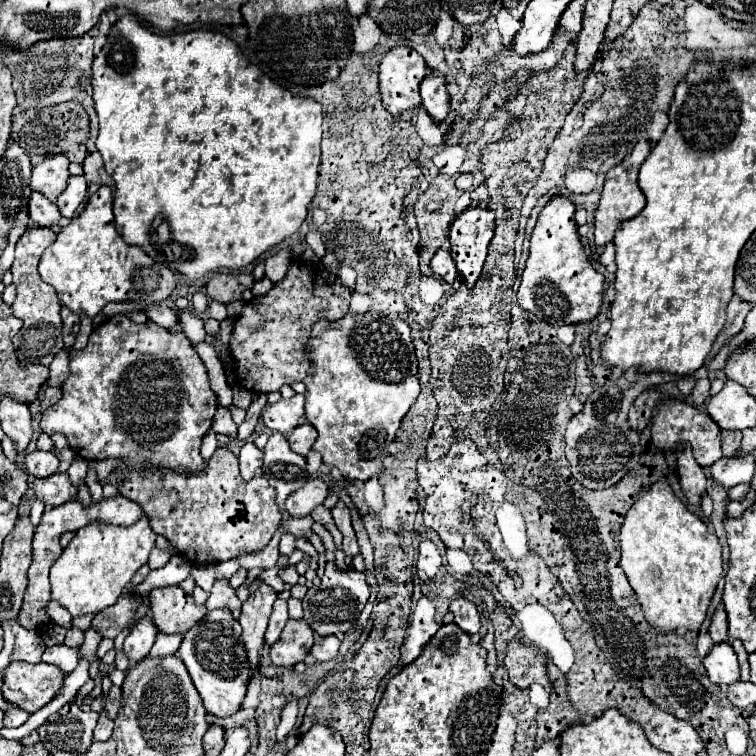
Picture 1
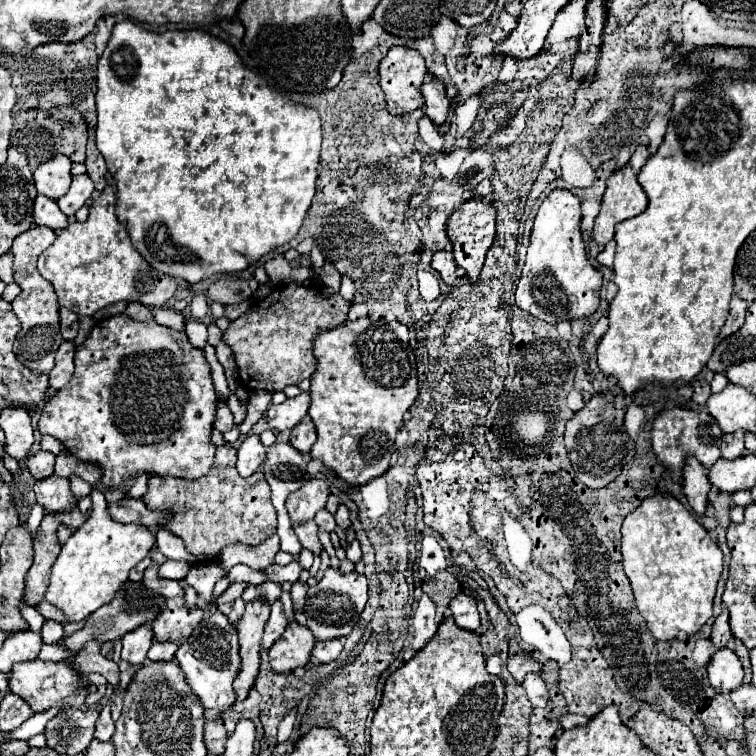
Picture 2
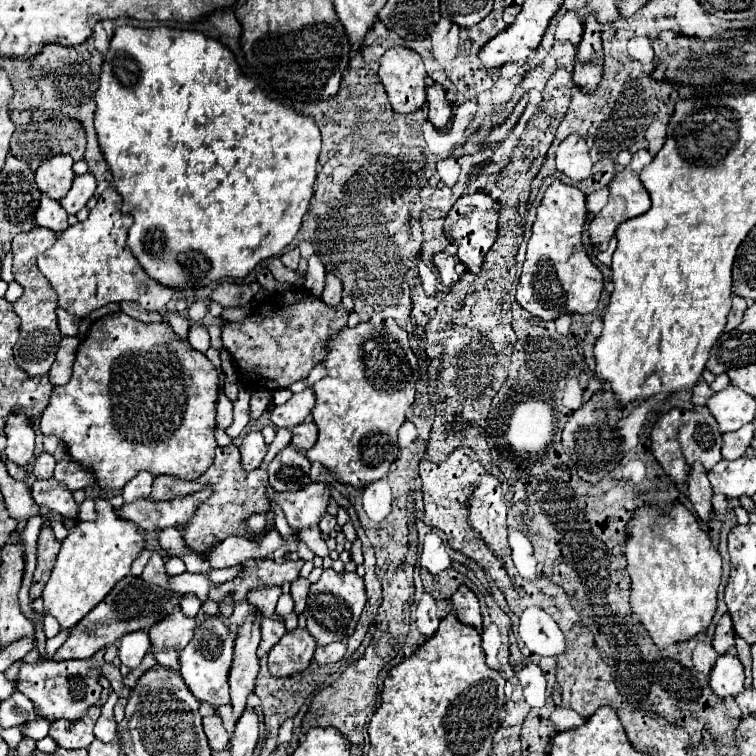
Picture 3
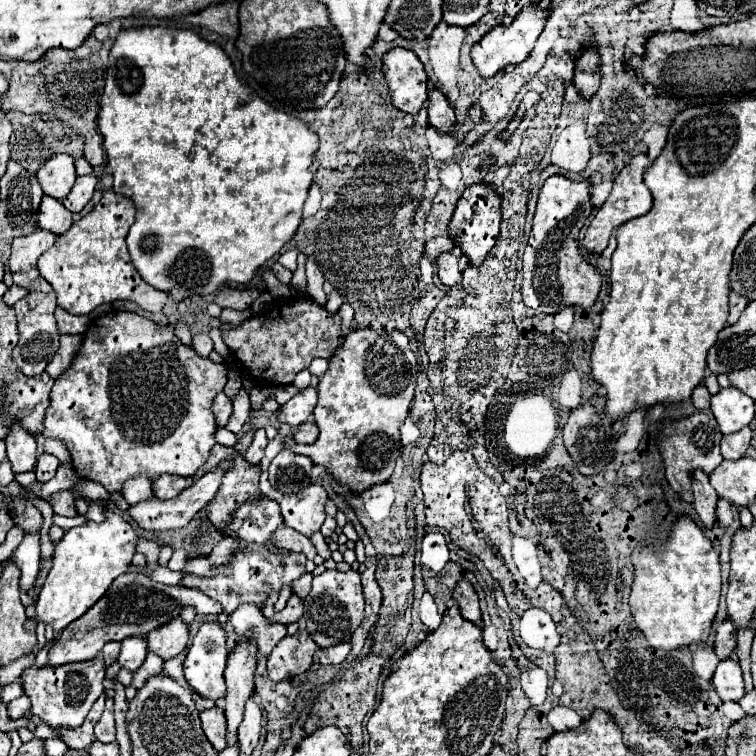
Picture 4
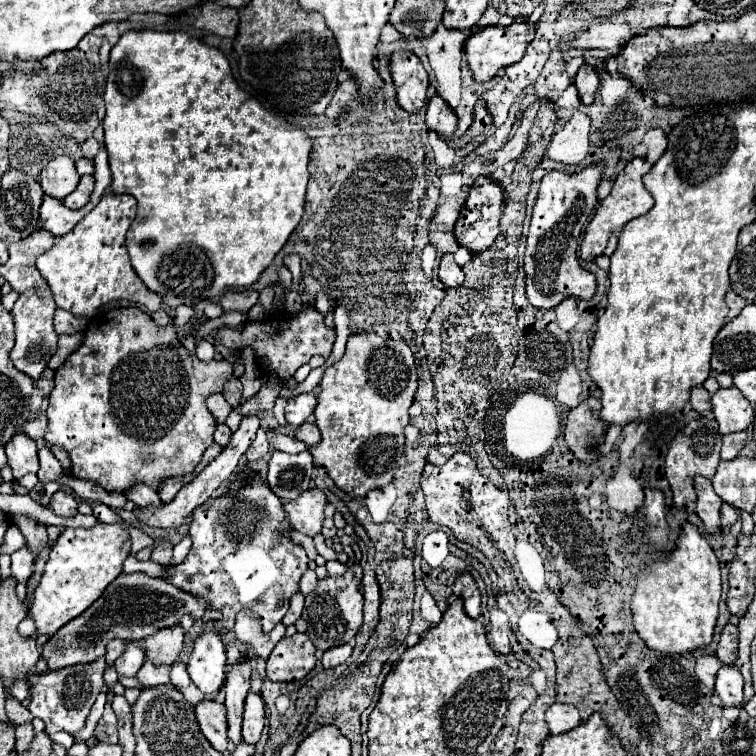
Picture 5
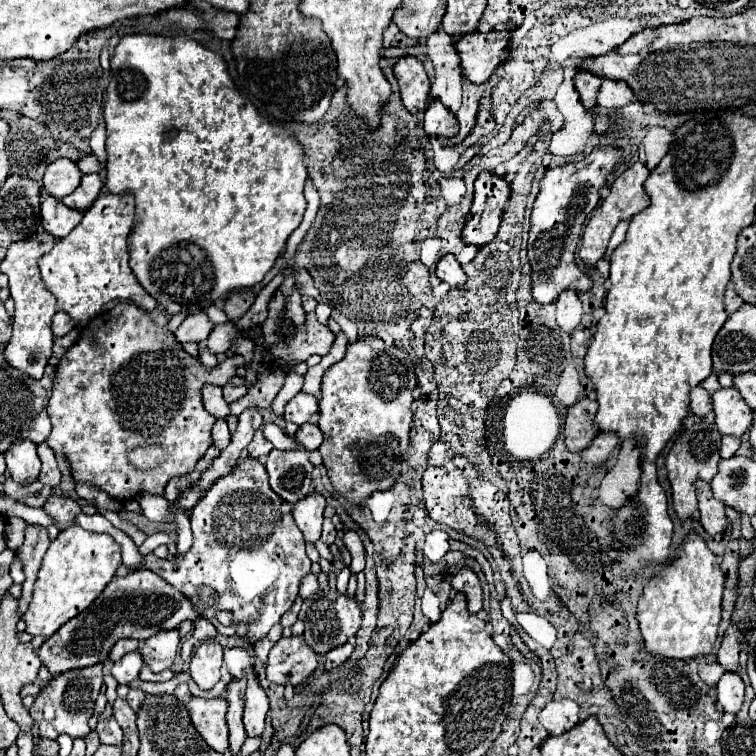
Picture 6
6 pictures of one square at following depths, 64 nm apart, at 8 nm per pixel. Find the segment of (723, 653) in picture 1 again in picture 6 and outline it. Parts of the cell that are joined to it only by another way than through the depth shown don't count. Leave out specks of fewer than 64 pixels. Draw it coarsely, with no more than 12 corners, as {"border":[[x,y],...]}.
{"border":[[738,672],[718,680],[718,704],[736,714],[744,702],[744,682]]}

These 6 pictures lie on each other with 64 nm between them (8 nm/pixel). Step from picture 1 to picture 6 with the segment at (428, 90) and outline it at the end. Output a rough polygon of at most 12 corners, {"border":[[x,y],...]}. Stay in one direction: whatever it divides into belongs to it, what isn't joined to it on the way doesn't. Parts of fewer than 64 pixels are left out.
{"border":[[432,100],[424,116],[428,136],[458,134],[458,120],[440,100]]}

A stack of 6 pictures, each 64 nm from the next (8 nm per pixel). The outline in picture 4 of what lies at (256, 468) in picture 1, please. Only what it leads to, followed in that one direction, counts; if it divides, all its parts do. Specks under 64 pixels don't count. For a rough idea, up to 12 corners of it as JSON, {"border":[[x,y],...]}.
{"border":[[264,428],[252,436],[244,458],[248,464],[258,464],[264,456],[268,438]]}

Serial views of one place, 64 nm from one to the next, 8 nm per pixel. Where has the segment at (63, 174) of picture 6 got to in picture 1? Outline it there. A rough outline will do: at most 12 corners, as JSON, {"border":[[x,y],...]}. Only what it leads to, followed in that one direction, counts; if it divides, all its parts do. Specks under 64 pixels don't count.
{"border":[[50,156],[32,168],[30,188],[54,202],[70,178],[68,158]]}

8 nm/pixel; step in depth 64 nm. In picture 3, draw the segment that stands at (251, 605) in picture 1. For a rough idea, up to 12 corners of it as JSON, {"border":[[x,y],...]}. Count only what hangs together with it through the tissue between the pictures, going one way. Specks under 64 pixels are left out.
{"border":[[262,612],[238,628],[230,670],[232,714],[240,718],[258,676]]}

